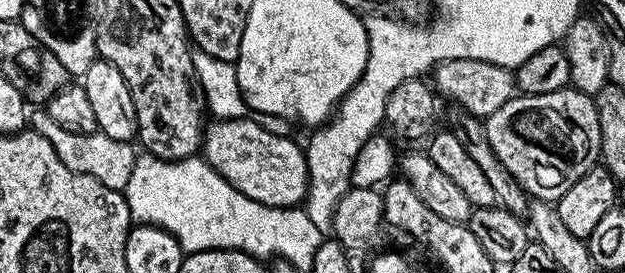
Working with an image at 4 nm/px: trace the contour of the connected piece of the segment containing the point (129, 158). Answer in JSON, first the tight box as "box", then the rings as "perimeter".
{"box":[31,107,138,191],"perimeter":[[[41,107],[32,110],[31,127],[39,135],[43,135],[43,139],[47,139],[51,147],[55,147],[55,155],[59,155],[59,159],[63,159],[63,163],[66,167],[71,167],[71,171],[79,171],[83,175],[99,179],[103,187],[122,191],[127,187],[127,179],[131,179],[131,171],[138,159],[138,154],[133,153],[134,146],[130,142],[111,139],[111,135],[100,131],[95,133],[67,131],[67,127],[59,127],[59,123],[55,123],[49,112]]]}

